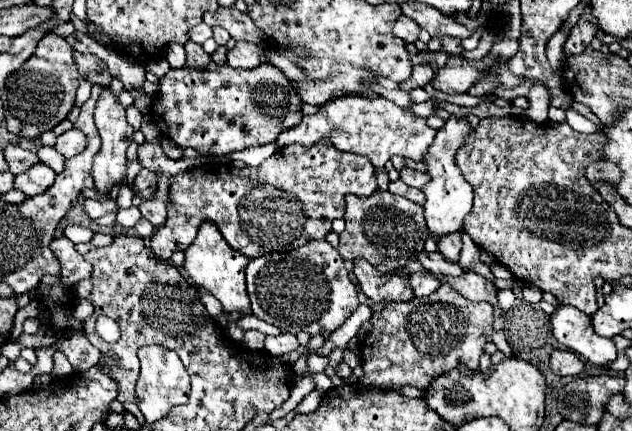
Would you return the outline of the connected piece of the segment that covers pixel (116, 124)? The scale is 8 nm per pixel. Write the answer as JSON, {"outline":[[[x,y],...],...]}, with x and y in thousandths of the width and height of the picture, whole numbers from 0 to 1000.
{"outline":[[[168,200],[161,223],[152,237],[152,297],[158,306],[161,320],[161,339],[158,353],[149,362],[149,381],[146,381],[146,408],[149,408],[149,441],[155,450],[174,450],[177,436],[184,436],[187,427],[196,422],[199,413],[199,348],[209,329],[209,311],[212,297],[206,297],[206,288],[199,283],[199,251],[187,237],[187,227],[174,213],[174,204]]]}

